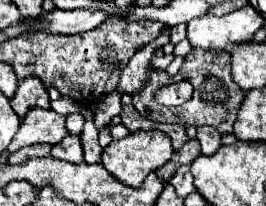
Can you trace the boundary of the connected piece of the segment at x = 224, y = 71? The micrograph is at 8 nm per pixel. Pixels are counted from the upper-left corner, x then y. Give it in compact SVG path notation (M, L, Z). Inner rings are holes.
M193 50L185 56L181 70L175 76L165 74L163 70L153 70L145 88L133 96L133 106L139 110L141 116L153 122L167 122L167 124L181 124L181 126L203 126L209 124L219 134L231 134L233 124L237 118L237 110L245 98L245 92L233 82L231 78L231 54L229 52L213 52L213 50ZM189 80L193 84L193 98L181 106L161 106L155 102L155 94L159 88Z

